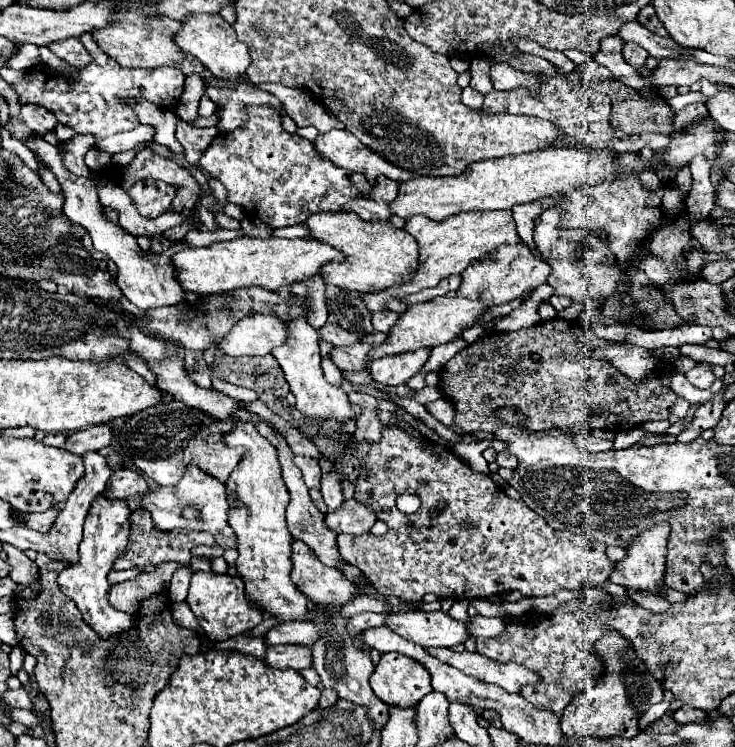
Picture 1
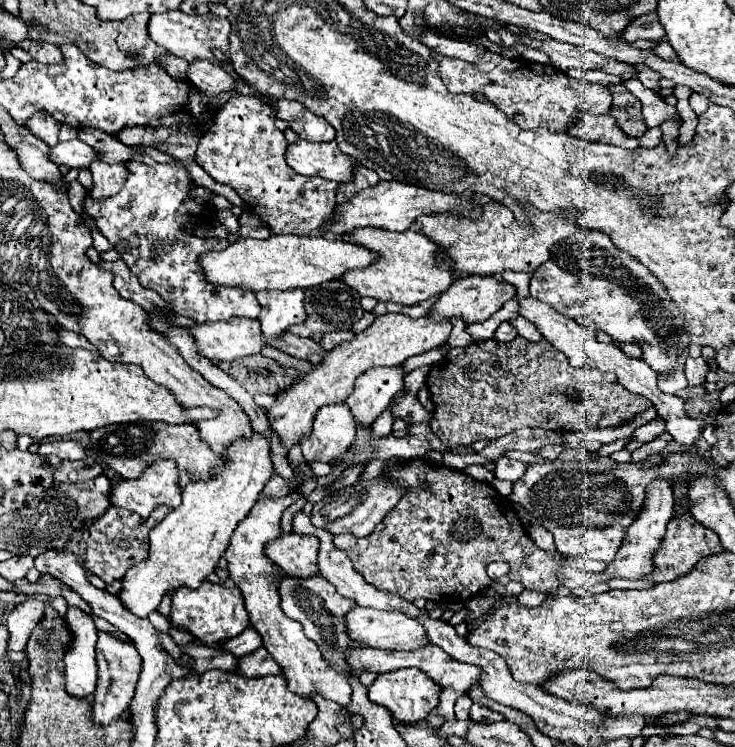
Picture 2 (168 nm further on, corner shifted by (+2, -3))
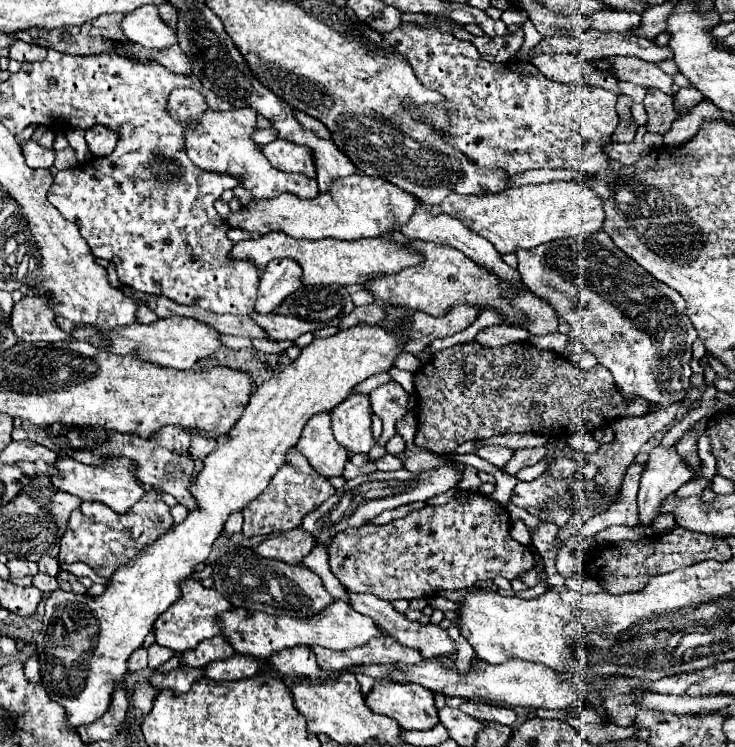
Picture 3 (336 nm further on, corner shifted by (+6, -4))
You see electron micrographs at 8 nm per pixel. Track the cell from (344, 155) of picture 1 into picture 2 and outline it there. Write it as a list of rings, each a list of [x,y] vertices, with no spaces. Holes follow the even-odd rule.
[[[298,139],[288,145],[286,163],[304,177],[322,177],[336,183],[346,183],[354,173],[354,159],[344,155],[334,141],[310,143]]]

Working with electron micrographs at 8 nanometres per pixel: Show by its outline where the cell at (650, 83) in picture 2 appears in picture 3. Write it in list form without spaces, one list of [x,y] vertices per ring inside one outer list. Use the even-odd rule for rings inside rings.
[[[648,88],[644,106],[646,106],[646,114],[648,114],[648,130],[650,132],[664,134],[670,128],[670,124],[676,120],[672,102],[674,100],[668,94],[664,94],[656,88]]]

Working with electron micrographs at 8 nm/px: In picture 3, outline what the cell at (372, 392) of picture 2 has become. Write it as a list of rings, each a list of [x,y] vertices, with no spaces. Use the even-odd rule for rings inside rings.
[[[356,392],[332,410],[332,430],[336,440],[350,452],[370,452],[376,444],[372,438],[370,396]]]

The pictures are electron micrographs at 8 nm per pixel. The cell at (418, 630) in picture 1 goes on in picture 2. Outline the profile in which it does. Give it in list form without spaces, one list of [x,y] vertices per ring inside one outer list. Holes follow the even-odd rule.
[[[352,607],[346,617],[346,631],[352,641],[364,643],[366,647],[374,649],[390,649],[390,651],[412,651],[416,647],[428,645],[426,631],[416,623],[414,619],[396,613],[396,611],[378,611],[378,609],[364,609],[364,607]]]

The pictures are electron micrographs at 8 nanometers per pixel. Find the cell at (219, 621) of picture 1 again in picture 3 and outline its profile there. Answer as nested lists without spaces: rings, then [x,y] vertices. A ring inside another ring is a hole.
[[[186,580],[182,588],[182,598],[176,604],[172,604],[166,612],[162,612],[154,624],[156,642],[168,646],[174,652],[192,650],[202,640],[222,634],[222,626],[218,618],[228,610],[234,610],[234,606],[220,592],[216,592],[214,588],[204,588],[198,580]]]

